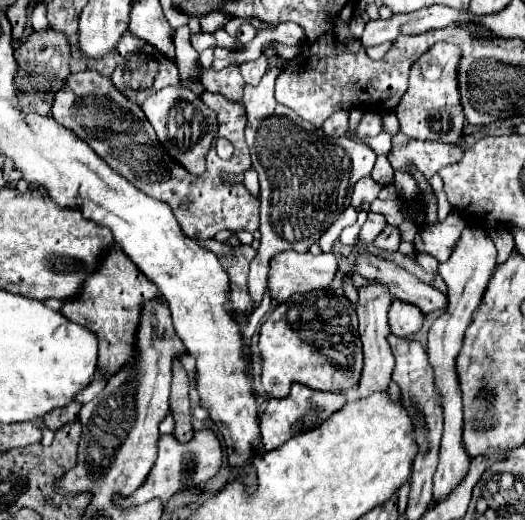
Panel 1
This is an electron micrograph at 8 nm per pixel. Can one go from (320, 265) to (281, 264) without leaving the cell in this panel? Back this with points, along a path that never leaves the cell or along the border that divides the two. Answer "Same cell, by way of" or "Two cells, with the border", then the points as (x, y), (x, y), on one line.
Same cell, by way of (287, 272)

